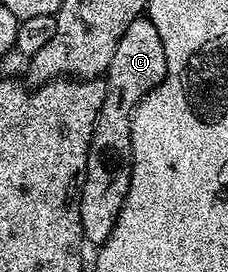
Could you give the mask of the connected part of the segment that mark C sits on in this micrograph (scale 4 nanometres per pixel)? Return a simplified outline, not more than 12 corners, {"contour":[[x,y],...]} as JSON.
{"contour":[[146,18],[105,73],[87,155],[81,230],[105,243],[129,194],[131,119],[166,76]]}

